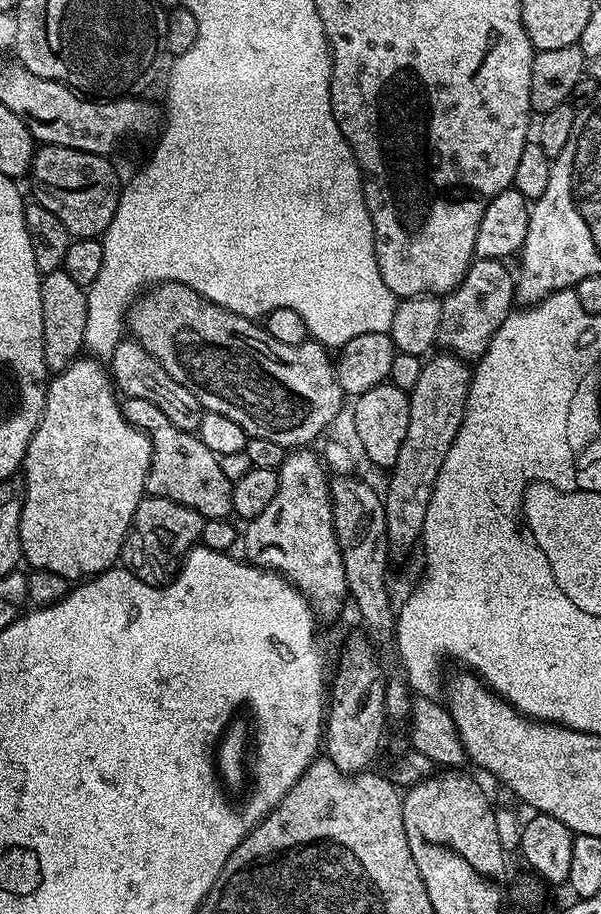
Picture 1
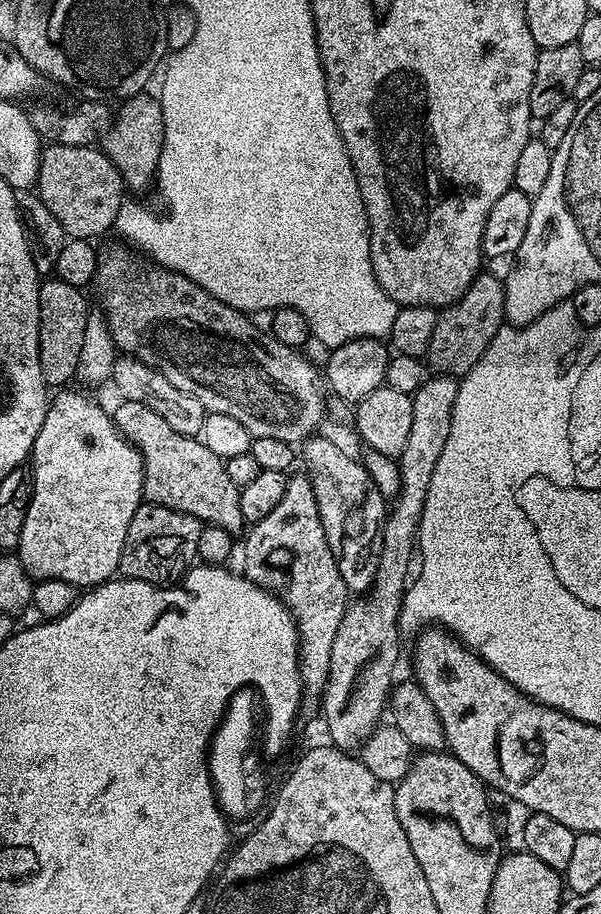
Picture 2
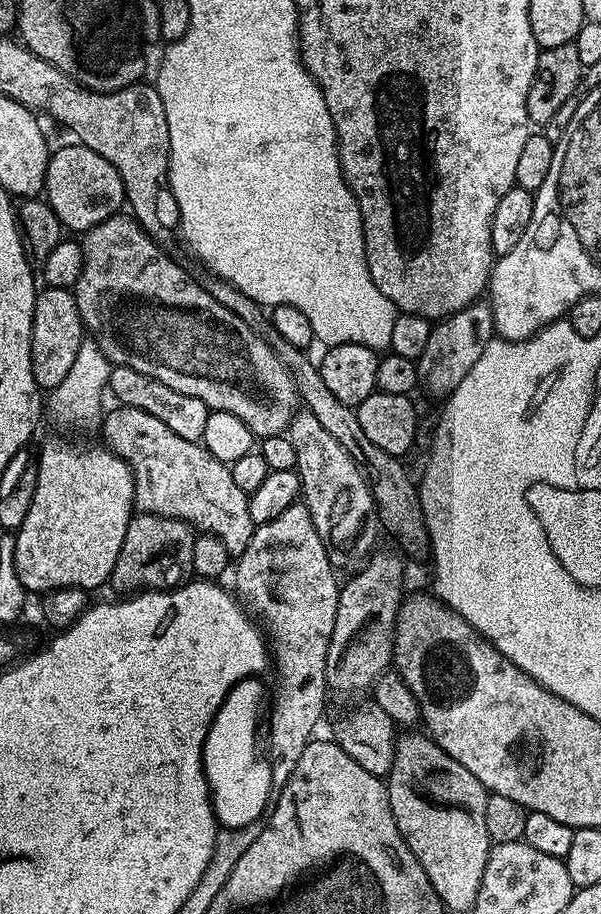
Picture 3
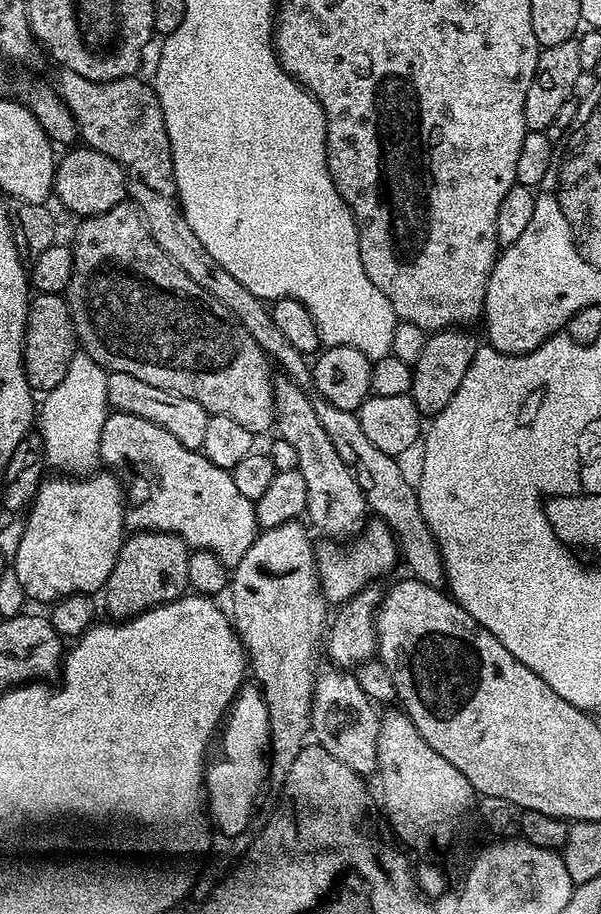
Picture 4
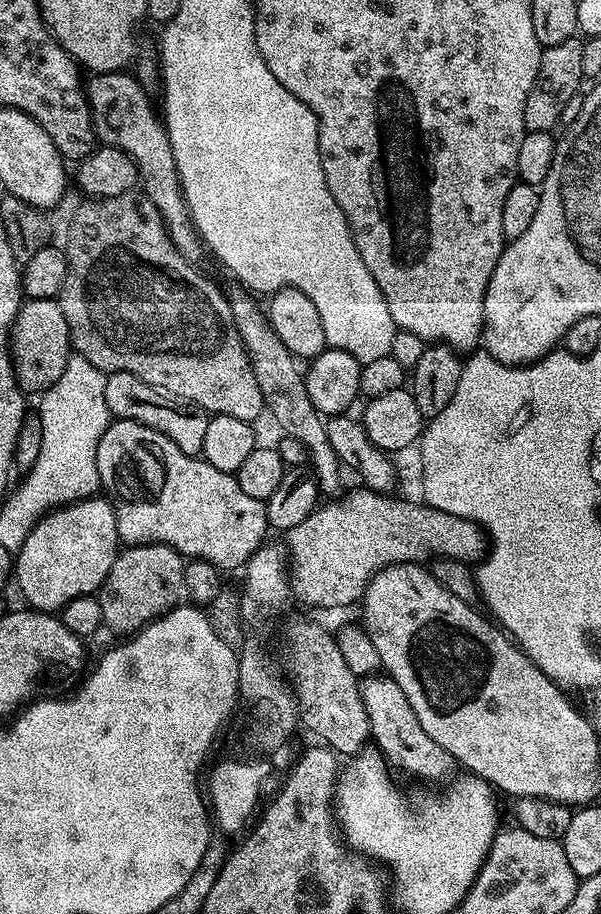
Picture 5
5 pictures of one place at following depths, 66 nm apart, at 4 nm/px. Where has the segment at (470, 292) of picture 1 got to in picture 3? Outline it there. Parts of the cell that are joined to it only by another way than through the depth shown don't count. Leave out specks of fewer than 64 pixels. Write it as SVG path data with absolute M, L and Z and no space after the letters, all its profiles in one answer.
M473 302L453 316L445 316L433 327L430 339L426 342L426 350L416 362L419 387L425 388L432 396L447 398L466 378L466 373L478 362L482 350L494 339L496 327L492 321L492 305L488 302Z

